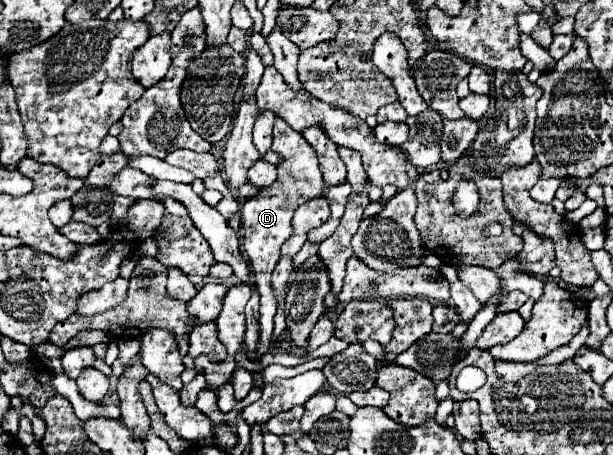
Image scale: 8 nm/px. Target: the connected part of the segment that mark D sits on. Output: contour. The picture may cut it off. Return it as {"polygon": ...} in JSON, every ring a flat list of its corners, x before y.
{"polygon":[[281,118,275,120,271,150,283,158,283,162,277,164,277,170,279,170,277,182,271,184,269,188,263,188,255,198,249,198,243,202,243,206,241,206,241,228,239,228,239,232,243,230,243,248,245,248,245,254,249,256,249,264,251,264,251,270,255,274,255,284,261,292,261,306,259,306,261,336,257,342,257,352,255,352,257,356,263,356,271,348,273,316,277,312,275,296,271,292,271,272,277,266,277,260,281,258,281,252,279,252,281,244,293,234,293,224,291,224,293,212,303,202,307,202,311,198,319,198,325,192,325,198,331,206,331,216,327,220,327,236,325,236,325,238,329,238,335,232,335,228,343,216,347,196,351,194,351,186,347,180,341,184,335,184,335,188,325,188,325,180,321,176,321,168,317,162,317,152,313,152,313,146,301,136,301,132,295,132]]}

